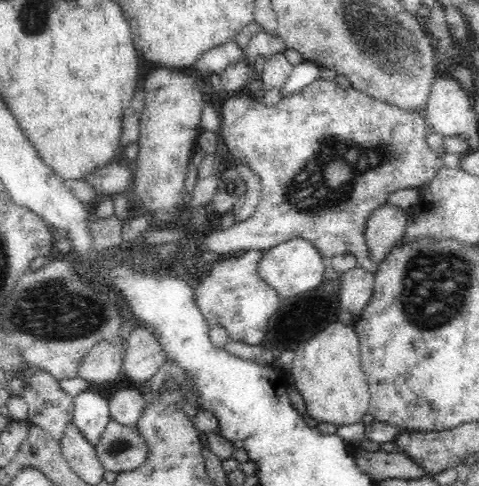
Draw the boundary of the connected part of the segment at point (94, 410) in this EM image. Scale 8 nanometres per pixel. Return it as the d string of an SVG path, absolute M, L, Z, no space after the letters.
M82 392L76 396L74 426L90 446L100 446L100 440L112 422L110 402L94 392Z

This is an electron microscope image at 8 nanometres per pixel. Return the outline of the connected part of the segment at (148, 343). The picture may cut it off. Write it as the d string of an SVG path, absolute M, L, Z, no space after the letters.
M134 328L126 340L126 354L124 354L124 380L130 380L138 390L140 384L150 382L160 368L166 364L166 354L158 344L156 334L148 332L148 328Z

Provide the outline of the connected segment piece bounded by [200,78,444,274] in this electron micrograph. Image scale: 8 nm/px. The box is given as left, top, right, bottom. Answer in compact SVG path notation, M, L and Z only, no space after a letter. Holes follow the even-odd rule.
M318 78L304 90L290 94L286 100L280 100L276 106L264 106L258 96L236 96L224 102L222 106L222 126L218 136L224 138L226 148L236 158L236 162L246 164L250 170L254 170L254 176L260 180L260 204L244 222L234 224L226 232L210 234L204 244L200 246L200 252L218 252L220 256L236 254L240 250L260 250L266 252L274 246L280 246L282 242L290 242L294 238L302 238L310 242L322 258L334 258L342 254L352 254L358 258L358 266L376 272L378 264L372 262L372 258L366 252L366 240L364 240L364 224L368 216L386 204L386 198L402 188L420 188L428 186L432 178L444 168L442 166L442 154L430 152L426 138L430 136L426 118L422 116L422 110L404 110L398 106L390 106L388 102L380 102L368 94L362 94L358 90L342 90L338 88L336 80L322 80ZM358 154L366 158L370 168L374 172L352 172L358 164Z

